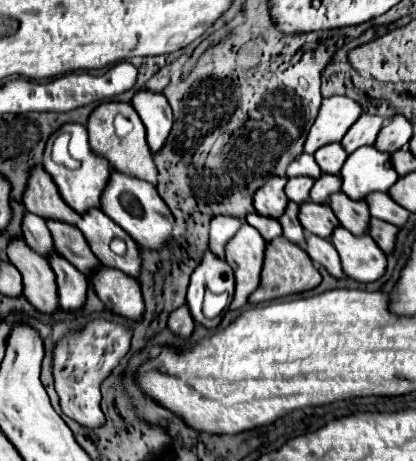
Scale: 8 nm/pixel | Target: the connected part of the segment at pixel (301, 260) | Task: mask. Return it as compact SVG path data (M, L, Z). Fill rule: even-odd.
M278 238L278 240L272 240L268 246L266 246L266 252L264 252L264 268L262 268L262 280L260 280L260 286L250 294L248 302L250 304L260 304L260 302L266 302L266 300L274 300L274 298L280 298L280 296L286 296L286 294L298 294L298 292L306 292L306 290L312 290L320 284L322 276L320 272L314 268L310 256L298 248L296 244L288 242L286 238Z

